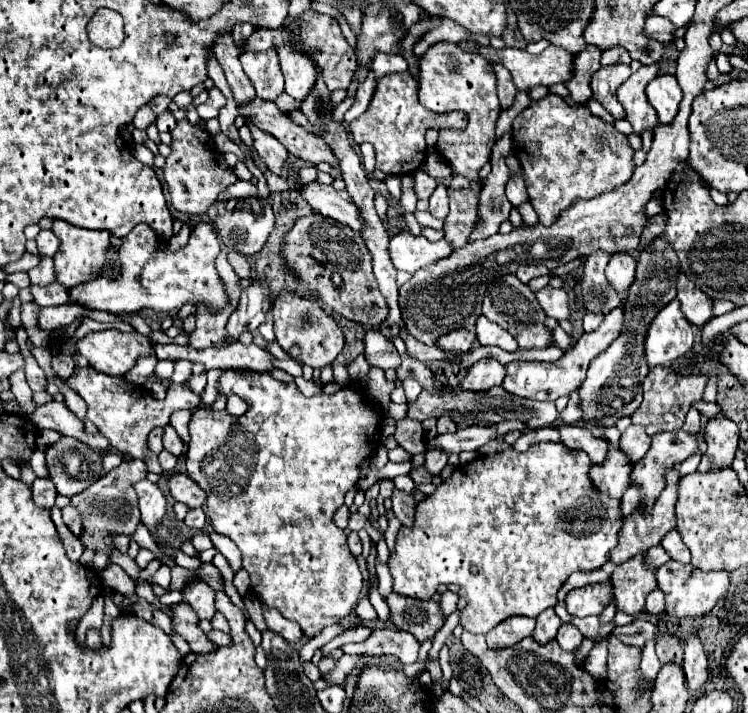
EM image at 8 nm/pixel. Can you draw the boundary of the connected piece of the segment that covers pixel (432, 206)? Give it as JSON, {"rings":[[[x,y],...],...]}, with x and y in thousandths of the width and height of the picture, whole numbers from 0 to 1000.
{"rings":[[[587,258],[579,275],[574,278],[574,297],[582,306],[595,306],[600,300],[600,286],[598,286],[598,264],[595,258]]]}

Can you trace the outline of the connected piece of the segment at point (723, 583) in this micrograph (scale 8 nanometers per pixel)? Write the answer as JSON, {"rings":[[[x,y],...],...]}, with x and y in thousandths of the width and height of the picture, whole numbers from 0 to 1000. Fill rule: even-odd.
{"rings":[[[892,788],[878,797],[878,816],[889,833],[889,858],[905,867],[943,864],[975,825],[975,802],[940,802],[924,791]]]}

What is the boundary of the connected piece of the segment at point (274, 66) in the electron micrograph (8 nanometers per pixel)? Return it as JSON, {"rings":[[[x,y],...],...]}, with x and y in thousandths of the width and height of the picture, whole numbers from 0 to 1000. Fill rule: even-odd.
{"rings":[[[322,73],[320,84],[344,129],[344,137],[368,143],[368,137],[378,129],[378,104],[373,98],[370,73]]]}

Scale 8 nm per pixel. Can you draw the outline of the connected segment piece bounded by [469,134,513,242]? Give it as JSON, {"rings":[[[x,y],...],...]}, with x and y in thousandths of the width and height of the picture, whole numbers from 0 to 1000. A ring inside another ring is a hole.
{"rings":[[[675,188],[670,196],[662,199],[656,216],[656,244],[646,252],[638,309],[627,337],[654,334],[667,325],[670,311],[680,306],[683,283],[675,275],[675,258],[680,252],[680,236],[675,230],[675,219],[683,213],[683,188]]]}

